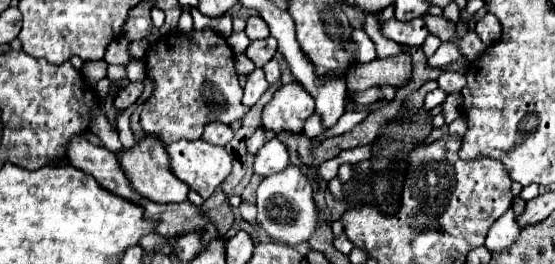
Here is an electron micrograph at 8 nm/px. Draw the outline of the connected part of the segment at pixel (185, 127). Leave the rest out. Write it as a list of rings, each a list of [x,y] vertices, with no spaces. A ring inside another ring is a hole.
[[[176,31],[160,37],[146,55],[146,75],[154,83],[154,95],[144,103],[140,125],[146,135],[154,135],[168,145],[180,139],[196,141],[208,121],[240,121],[248,111],[242,105],[234,51],[214,31]]]

